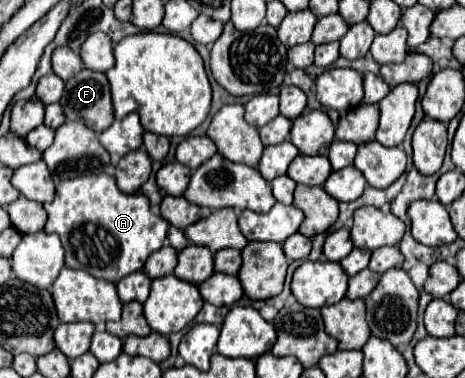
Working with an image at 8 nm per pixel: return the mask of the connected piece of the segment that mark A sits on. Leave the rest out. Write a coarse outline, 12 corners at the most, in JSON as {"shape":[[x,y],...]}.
{"shape":[[109,174],[43,204],[65,266],[113,284],[163,246],[167,220]]}

